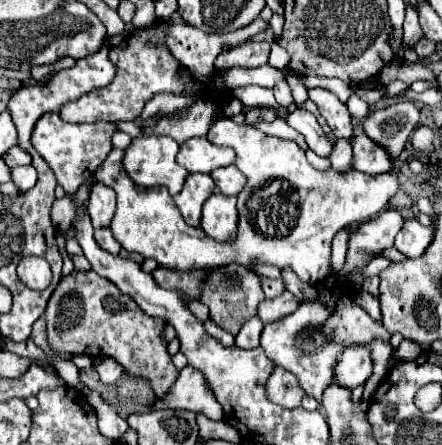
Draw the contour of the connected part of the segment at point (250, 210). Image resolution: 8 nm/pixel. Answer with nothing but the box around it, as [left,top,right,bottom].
[95,118,399,283]

